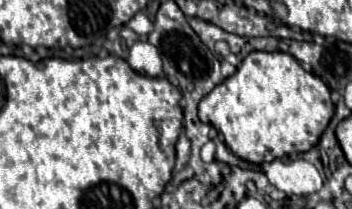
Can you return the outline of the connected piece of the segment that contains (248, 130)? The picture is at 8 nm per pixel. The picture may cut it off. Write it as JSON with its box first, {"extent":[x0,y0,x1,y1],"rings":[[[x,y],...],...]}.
{"extent":[198,52,334,164],"rings":[[[250,52],[230,78],[226,78],[206,98],[202,98],[198,116],[224,136],[226,146],[238,158],[252,164],[262,164],[268,154],[270,160],[276,160],[292,152],[308,152],[312,146],[316,146],[334,116],[334,104],[330,100],[330,88],[318,76],[306,72],[294,56],[284,52]]]}

